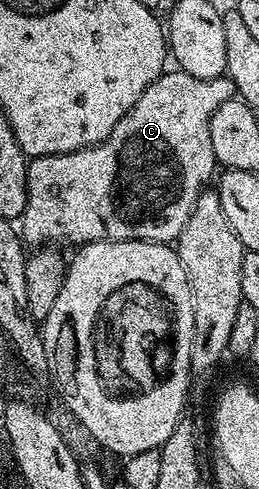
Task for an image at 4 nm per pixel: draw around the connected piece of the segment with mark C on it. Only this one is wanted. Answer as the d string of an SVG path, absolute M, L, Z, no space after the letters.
M171 69L160 75L154 83L151 83L149 89L145 89L145 93L141 93L137 105L129 113L125 113L125 117L121 117L121 121L117 121L113 133L109 133L109 137L105 137L105 141L95 143L92 147L82 147L79 151L70 151L60 155L34 156L27 165L27 204L21 216L21 224L23 223L23 227L21 225L22 242L27 245L32 243L30 246L35 249L42 248L44 245L63 245L59 243L75 243L74 245L96 243L102 239L140 239L150 243L174 244L185 229L199 196L210 184L207 182L210 181L211 174L213 174L213 179L217 171L213 141L209 141L209 121L213 117L213 113L217 113L217 105L236 98L236 95L234 85L226 77L202 79L178 69Z

